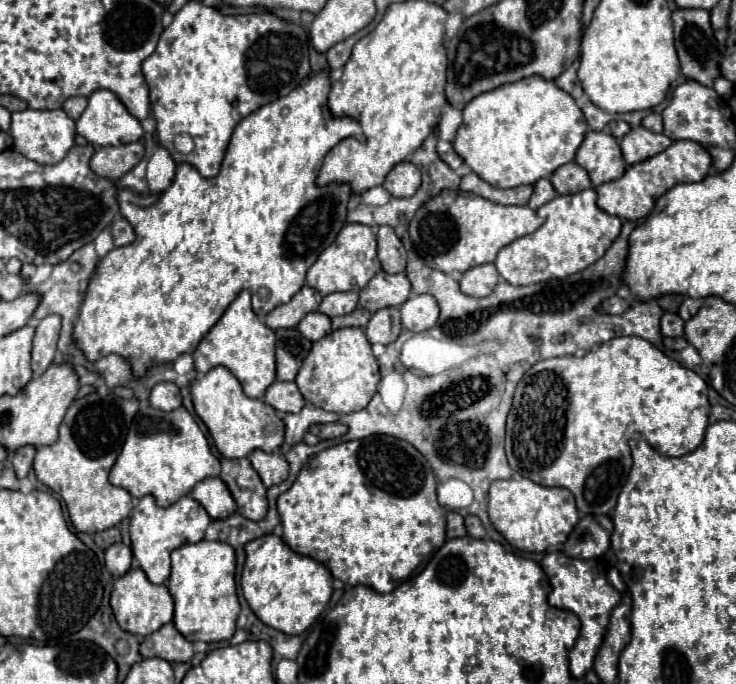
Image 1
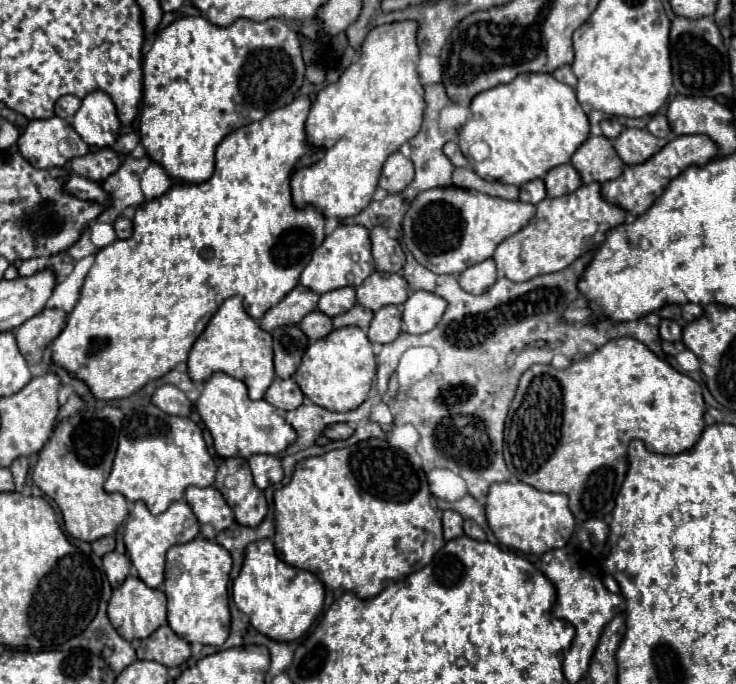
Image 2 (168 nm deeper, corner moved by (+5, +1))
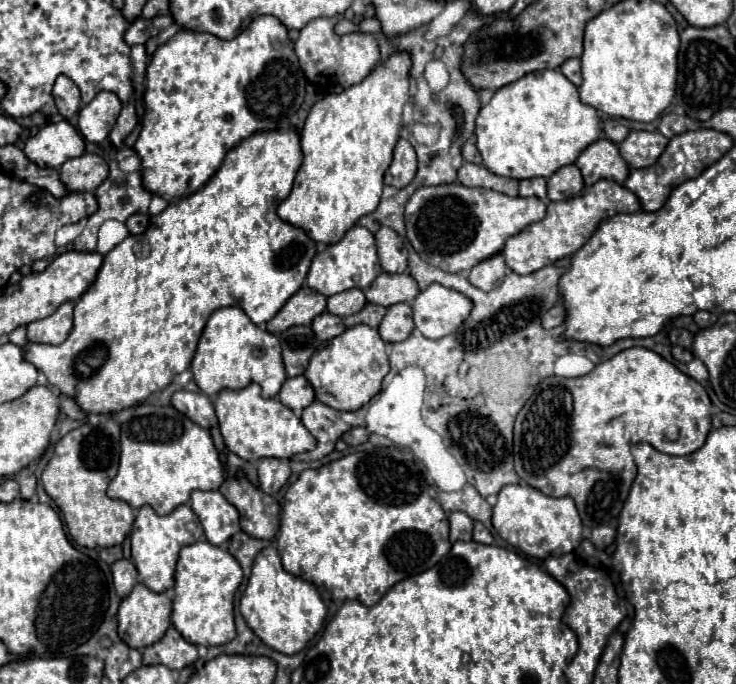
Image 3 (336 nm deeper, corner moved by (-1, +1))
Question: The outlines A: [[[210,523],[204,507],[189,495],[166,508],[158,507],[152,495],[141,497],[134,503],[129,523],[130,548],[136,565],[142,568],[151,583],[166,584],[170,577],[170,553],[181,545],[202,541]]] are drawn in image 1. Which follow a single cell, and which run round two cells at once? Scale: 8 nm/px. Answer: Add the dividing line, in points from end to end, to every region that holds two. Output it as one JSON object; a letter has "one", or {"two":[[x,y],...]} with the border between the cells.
{"A":"one"}

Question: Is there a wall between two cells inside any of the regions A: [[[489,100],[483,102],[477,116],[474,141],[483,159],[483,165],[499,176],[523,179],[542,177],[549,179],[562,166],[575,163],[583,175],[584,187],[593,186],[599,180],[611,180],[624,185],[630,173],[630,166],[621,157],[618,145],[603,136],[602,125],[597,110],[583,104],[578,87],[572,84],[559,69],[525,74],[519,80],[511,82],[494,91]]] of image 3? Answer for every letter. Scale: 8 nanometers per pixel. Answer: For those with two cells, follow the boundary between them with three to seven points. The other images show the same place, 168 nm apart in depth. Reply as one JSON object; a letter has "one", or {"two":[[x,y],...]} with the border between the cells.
{"A":{"two":[[602,136],[593,141],[576,158],[575,162]]}}

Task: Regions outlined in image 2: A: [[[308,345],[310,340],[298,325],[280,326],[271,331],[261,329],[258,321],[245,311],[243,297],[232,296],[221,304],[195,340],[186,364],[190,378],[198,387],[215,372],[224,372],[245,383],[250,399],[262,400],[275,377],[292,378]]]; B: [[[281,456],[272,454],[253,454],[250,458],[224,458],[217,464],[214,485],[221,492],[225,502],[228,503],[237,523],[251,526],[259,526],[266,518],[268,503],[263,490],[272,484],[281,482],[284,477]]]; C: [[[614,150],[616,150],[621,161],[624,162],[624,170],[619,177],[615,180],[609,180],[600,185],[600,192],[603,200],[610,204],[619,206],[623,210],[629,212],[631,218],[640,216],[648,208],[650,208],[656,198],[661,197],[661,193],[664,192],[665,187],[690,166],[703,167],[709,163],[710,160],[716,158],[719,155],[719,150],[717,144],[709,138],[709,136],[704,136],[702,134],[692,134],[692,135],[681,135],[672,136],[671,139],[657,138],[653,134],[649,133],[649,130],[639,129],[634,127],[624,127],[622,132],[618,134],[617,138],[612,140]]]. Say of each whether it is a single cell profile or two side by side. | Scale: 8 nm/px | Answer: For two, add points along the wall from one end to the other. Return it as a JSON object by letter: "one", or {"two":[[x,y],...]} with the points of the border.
{"A":{"two":[[270,331],[273,368],[276,376]]},"B":{"two":[[248,459],[247,462],[254,483],[262,491]]},"C":{"two":[[669,140],[644,161],[625,166]]}}

